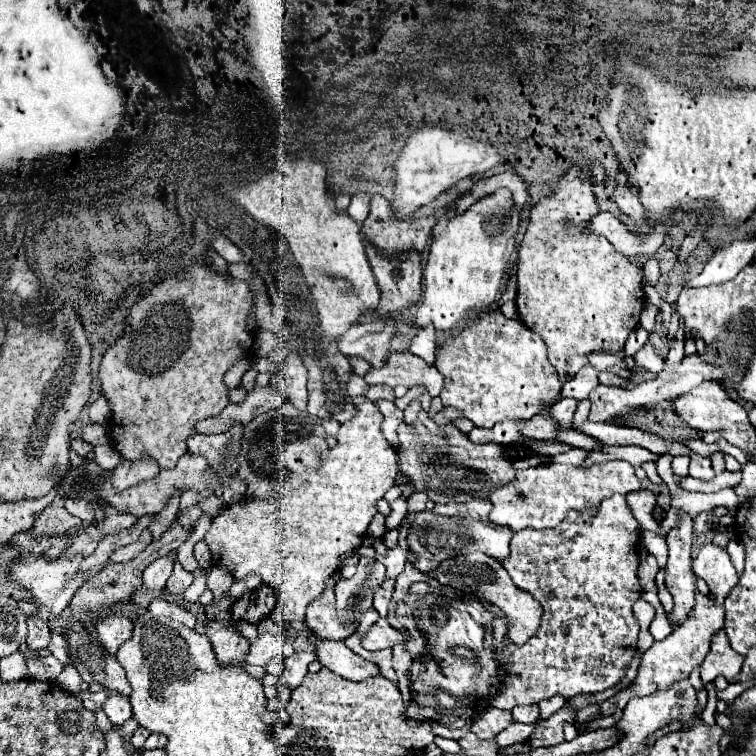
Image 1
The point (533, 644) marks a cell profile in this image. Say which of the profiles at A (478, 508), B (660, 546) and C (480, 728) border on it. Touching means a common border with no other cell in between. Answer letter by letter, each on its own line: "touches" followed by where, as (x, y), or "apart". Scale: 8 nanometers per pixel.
A: touches (508, 548)
B: touches (639, 539)
C: touches (500, 709)

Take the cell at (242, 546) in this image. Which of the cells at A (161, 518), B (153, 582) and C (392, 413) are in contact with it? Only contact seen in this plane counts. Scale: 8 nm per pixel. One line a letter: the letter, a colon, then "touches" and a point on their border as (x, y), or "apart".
A: apart
B: apart
C: touches (381, 428)

